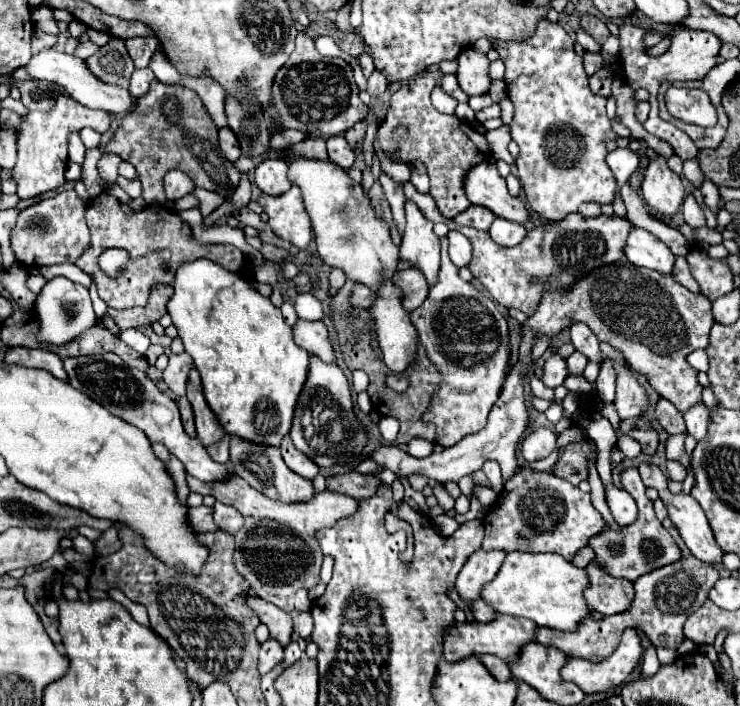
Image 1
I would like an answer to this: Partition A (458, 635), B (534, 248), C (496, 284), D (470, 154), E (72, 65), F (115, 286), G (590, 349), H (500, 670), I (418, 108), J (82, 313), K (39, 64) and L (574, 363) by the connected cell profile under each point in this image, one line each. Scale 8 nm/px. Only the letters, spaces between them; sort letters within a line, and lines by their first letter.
A
B C
D I
E K
F
G
H
J
L

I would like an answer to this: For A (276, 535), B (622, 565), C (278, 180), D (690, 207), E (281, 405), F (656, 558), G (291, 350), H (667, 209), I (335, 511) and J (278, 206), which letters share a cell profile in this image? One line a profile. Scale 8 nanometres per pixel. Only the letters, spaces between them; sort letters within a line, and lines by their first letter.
A I
B F
C
D
E G
H
J

